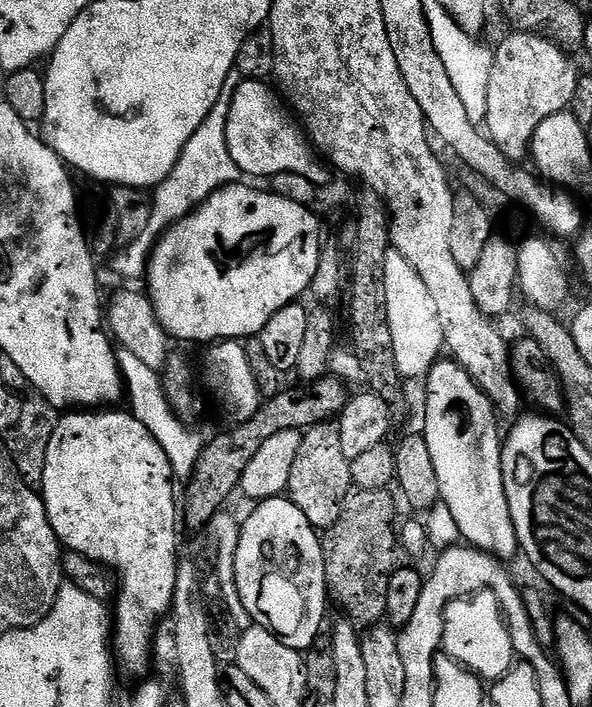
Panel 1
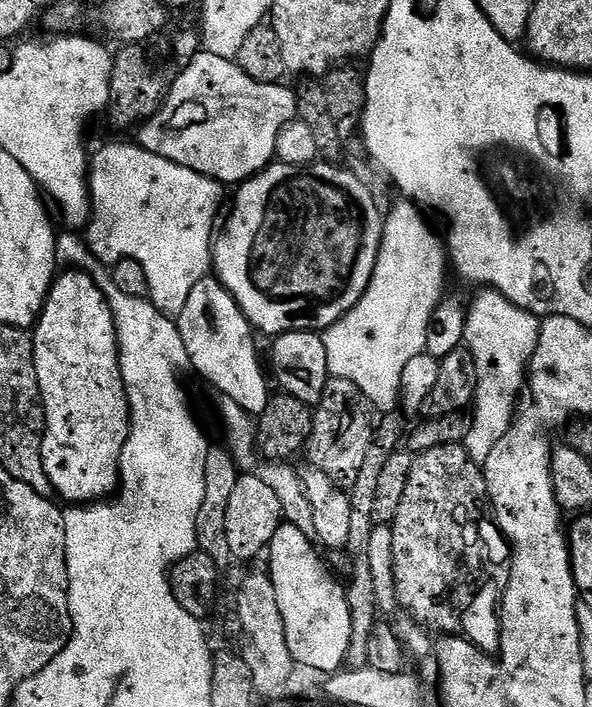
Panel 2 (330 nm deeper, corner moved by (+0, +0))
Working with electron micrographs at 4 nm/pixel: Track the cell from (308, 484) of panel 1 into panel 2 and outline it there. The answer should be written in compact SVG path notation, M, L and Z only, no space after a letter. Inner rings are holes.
M335 378L329 379L319 404L315 405L312 418L313 428L307 439L307 463L311 467L322 470L330 482L340 488L350 490L354 482L358 482L358 473L366 459L366 454L374 442L373 409L368 399L354 386L354 382L346 382Z

